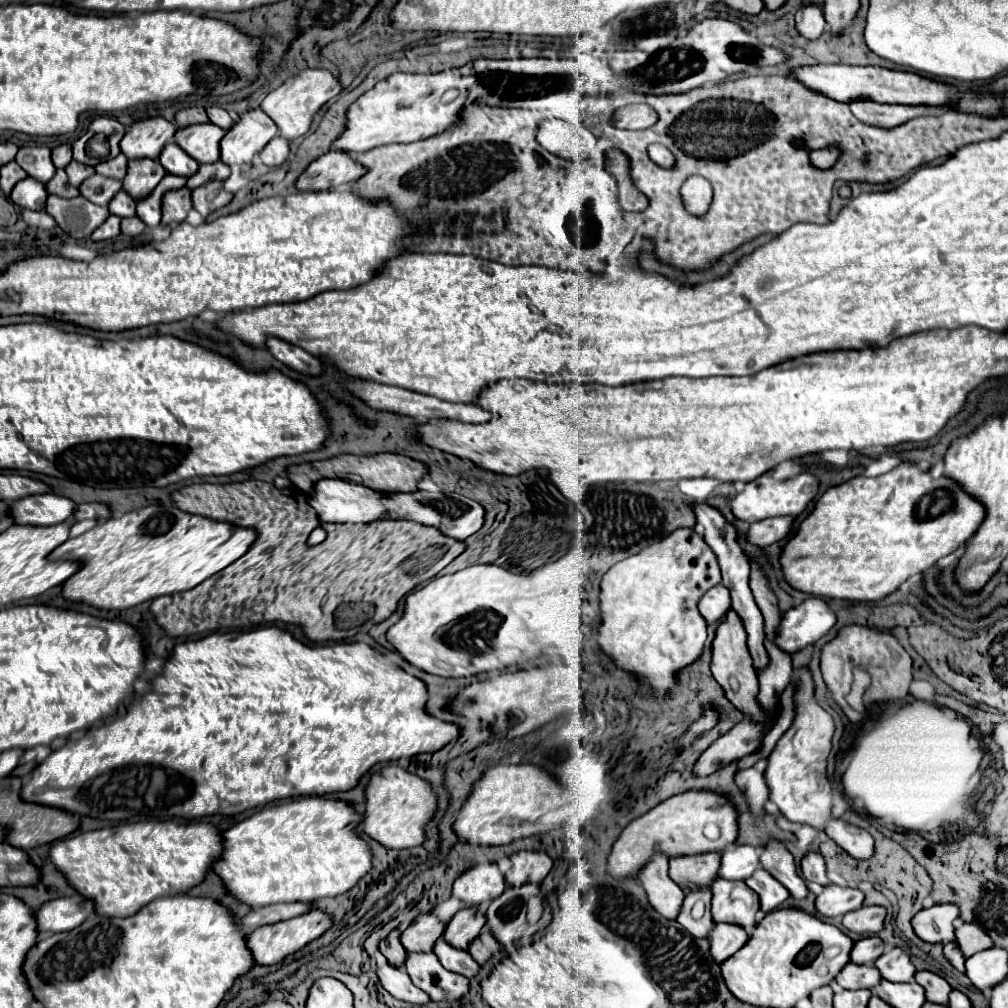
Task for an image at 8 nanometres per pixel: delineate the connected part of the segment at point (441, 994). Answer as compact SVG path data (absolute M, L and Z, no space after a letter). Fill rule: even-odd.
M409 953L405 969L411 981L423 989L431 1001L457 1001L469 993L469 979L447 973L435 953Z

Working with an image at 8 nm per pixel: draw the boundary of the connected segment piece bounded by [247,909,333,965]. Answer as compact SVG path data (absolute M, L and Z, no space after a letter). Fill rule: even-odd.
M315 909L313 913L305 913L301 917L293 917L277 925L265 925L261 929L255 929L251 935L247 935L247 945L251 947L251 953L259 965L275 965L281 963L287 955L293 955L299 949L303 949L307 943L323 937L331 927L333 927L333 917L325 911Z

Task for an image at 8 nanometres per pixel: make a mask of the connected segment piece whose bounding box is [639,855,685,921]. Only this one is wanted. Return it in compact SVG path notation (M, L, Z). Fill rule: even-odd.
M665 855L653 857L653 861L639 871L639 883L643 885L653 909L667 919L677 921L685 893L669 879Z

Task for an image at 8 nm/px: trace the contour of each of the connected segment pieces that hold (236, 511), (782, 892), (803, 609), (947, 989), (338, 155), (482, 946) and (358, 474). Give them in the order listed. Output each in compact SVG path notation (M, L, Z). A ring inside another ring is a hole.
M255 479L229 485L189 485L175 491L171 497L175 501L175 507L179 507L185 513L203 515L215 521L229 521L241 527L253 527L259 533L249 553L245 553L245 557L237 559L233 565L205 579L195 589L157 597L151 603L151 613L155 621L171 637L191 637L201 633L225 631L231 627L247 627L247 621L251 621L253 615L261 615L265 621L281 619L285 623L299 623L311 641L349 639L357 635L369 621L371 625L379 623L397 609L397 603L401 601L403 593L407 593L407 587L403 587L407 577L401 571L401 563L409 557L411 551L417 553L417 549L427 549L431 545L441 545L447 549L445 555L425 571L425 579L437 575L443 567L447 567L455 557L459 557L465 551L465 543L445 537L435 527L427 527L407 519L377 519L371 523L321 523L317 519L317 511L309 505L309 497L305 493L281 491L273 483ZM315 527L323 527L327 531L327 539L315 547L307 547L305 541Z
M757 869L749 879L745 879L745 883L759 895L761 911L765 913L777 909L789 897L789 891L779 881L775 881L765 869Z
M807 597L803 603L783 613L777 645L787 653L795 653L819 641L835 623L837 617L823 597Z
M917 971L915 981L925 987L927 1001L939 1003L939 1005L947 1005L949 993L951 993L953 989L951 989L951 985L949 985L943 977L939 977L937 973L931 973L931 971Z
M335 149L321 155L307 167L307 171L297 181L297 189L323 191L345 183L355 183L365 173L367 173L365 165L361 165L349 151Z
M483 927L481 935L471 943L469 953L473 955L473 959L483 965L487 959L491 959L495 953L499 953L499 943L493 939L493 935L487 931L487 927Z
M379 453L375 457L357 457L357 455L339 455L327 461L313 461L313 463L301 463L291 465L287 469L287 477L293 481L295 487L299 487L305 493L313 493L313 487L321 479L357 479L365 487L379 491L379 493L413 493L417 491L419 481L429 473L427 465L423 465L417 459L397 455L397 453Z

